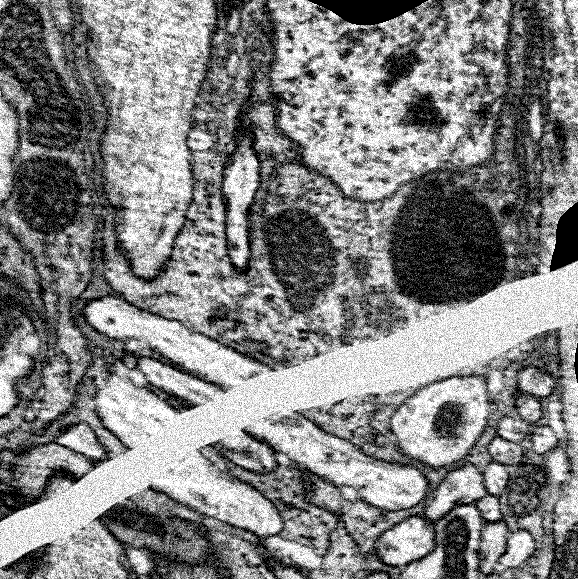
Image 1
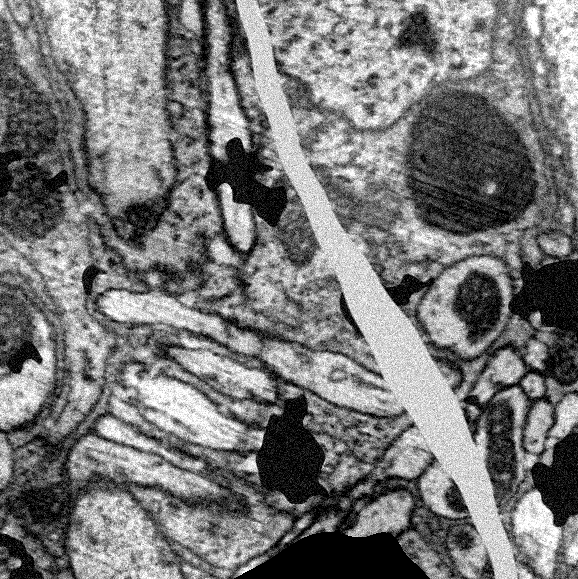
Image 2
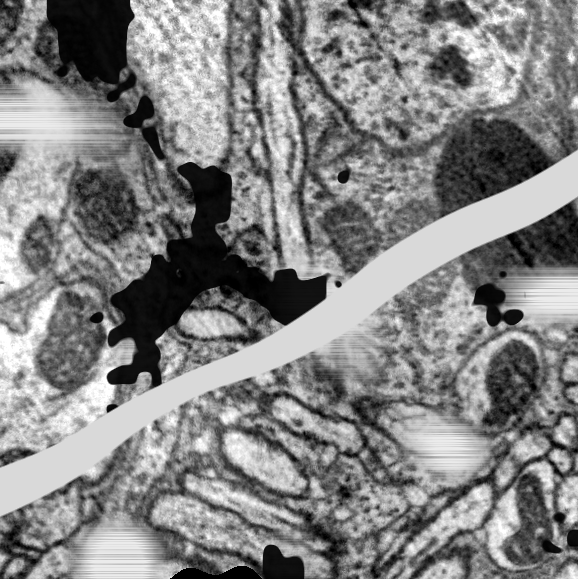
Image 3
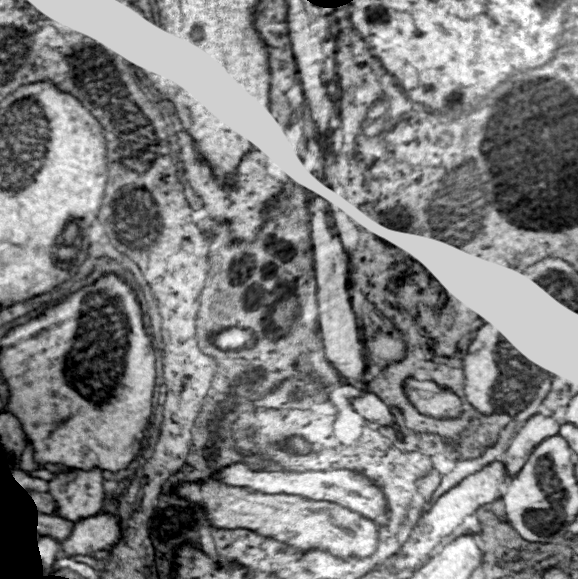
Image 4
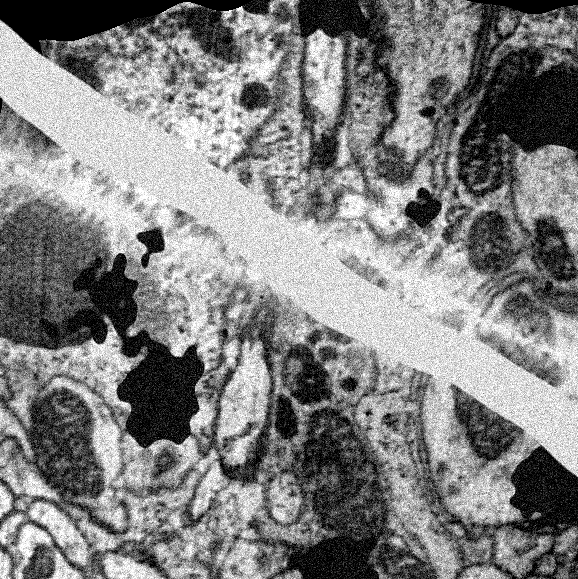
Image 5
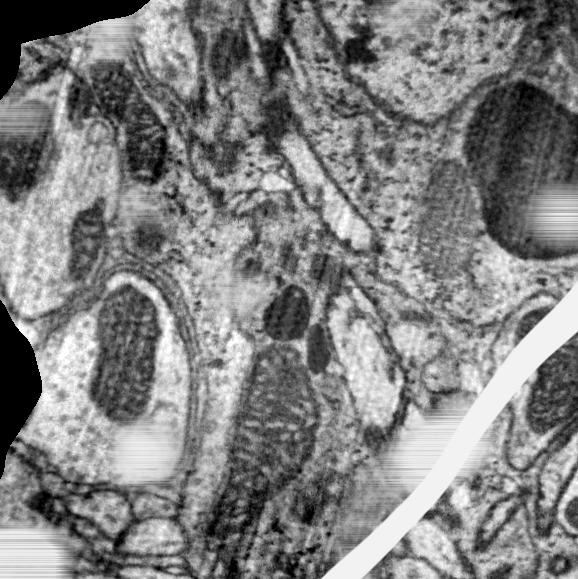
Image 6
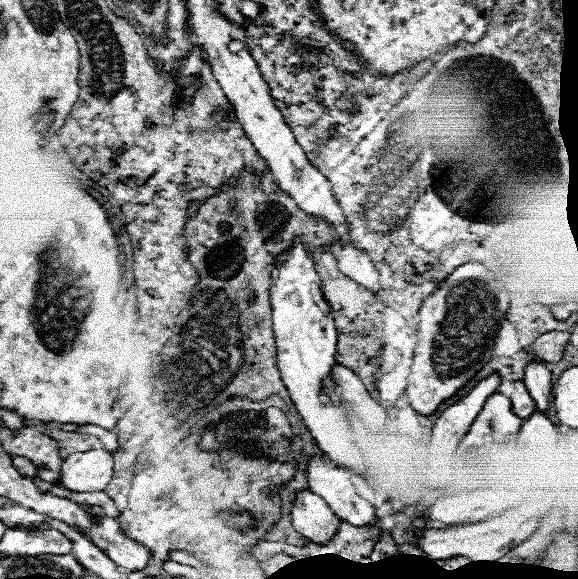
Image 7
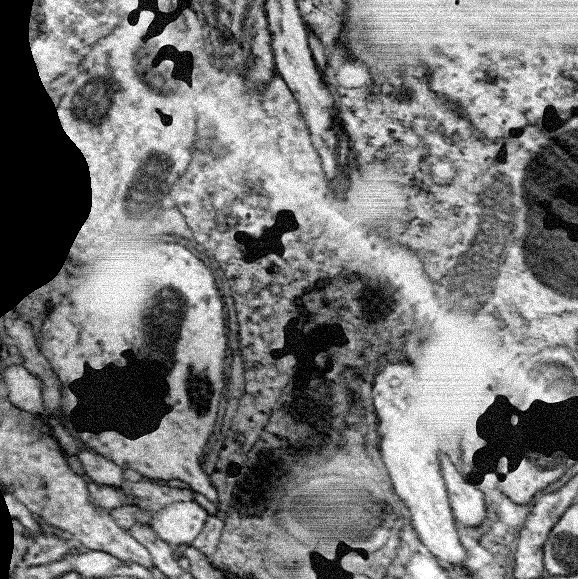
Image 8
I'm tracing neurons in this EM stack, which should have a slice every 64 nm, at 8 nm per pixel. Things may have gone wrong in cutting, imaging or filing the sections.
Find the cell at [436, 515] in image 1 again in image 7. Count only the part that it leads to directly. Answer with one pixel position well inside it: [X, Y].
[457, 419]

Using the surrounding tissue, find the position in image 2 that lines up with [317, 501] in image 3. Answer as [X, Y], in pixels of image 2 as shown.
[240, 450]

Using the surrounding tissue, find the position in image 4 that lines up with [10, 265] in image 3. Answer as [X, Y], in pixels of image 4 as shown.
[38, 275]

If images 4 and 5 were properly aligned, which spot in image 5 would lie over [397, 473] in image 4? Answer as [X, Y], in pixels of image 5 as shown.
[210, 545]

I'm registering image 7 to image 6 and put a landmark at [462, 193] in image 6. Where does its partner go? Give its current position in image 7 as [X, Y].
[412, 153]

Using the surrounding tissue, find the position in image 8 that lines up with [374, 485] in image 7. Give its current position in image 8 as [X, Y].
[463, 566]

